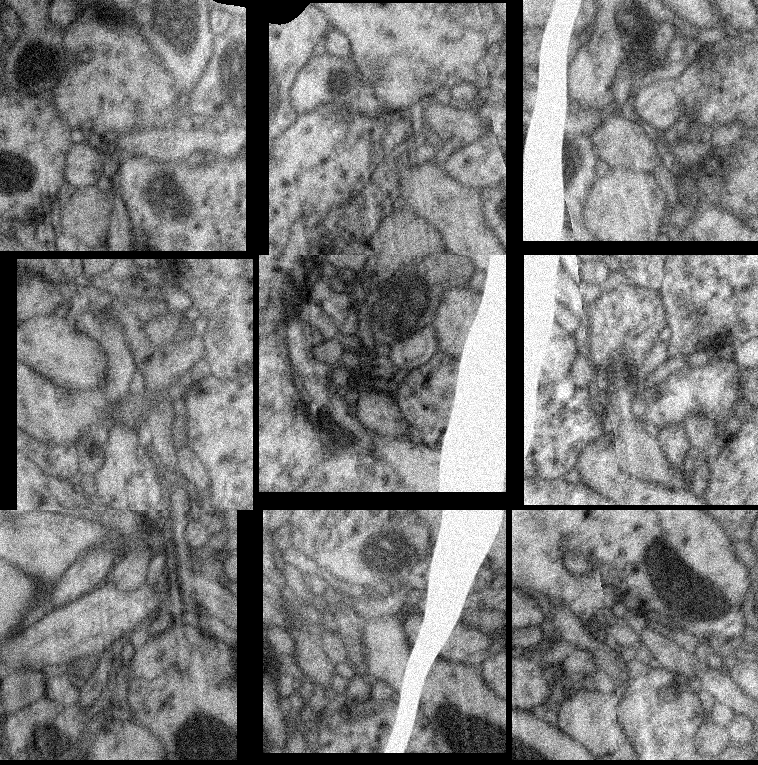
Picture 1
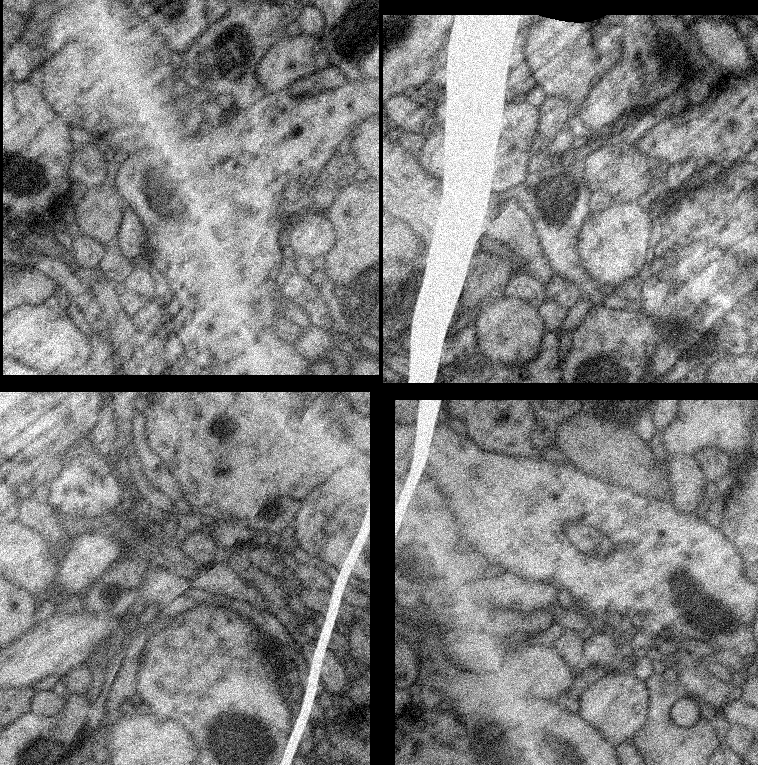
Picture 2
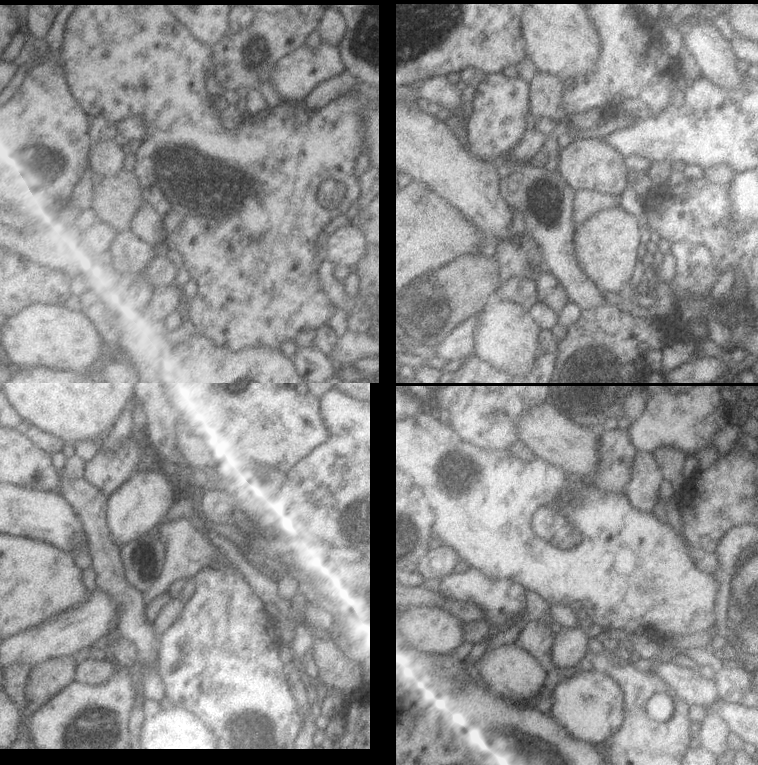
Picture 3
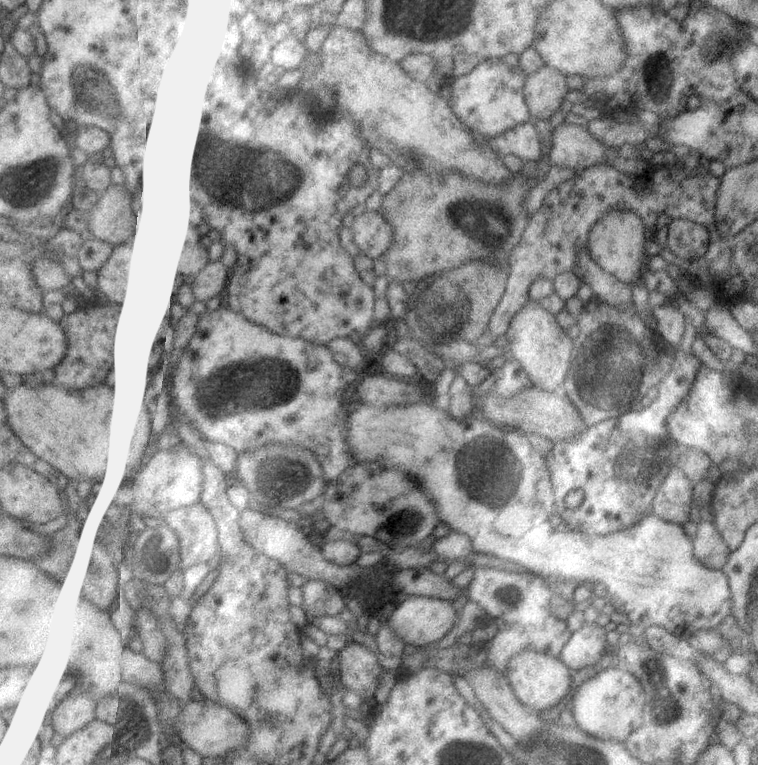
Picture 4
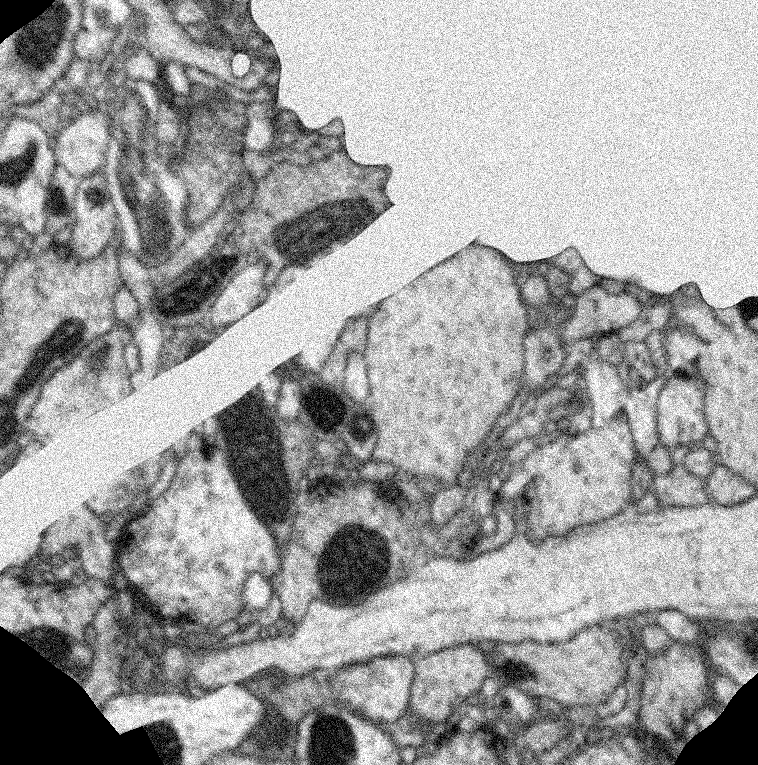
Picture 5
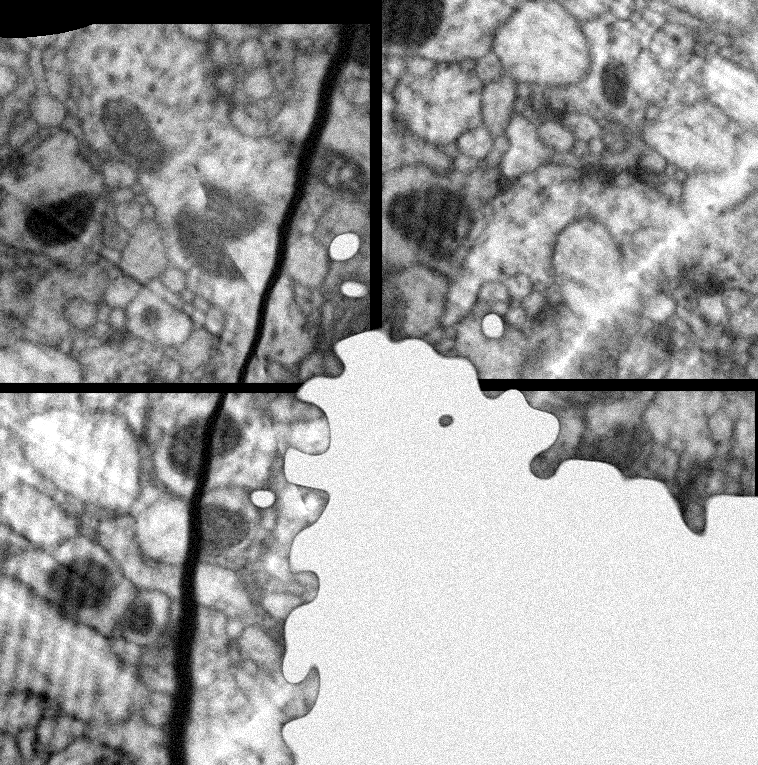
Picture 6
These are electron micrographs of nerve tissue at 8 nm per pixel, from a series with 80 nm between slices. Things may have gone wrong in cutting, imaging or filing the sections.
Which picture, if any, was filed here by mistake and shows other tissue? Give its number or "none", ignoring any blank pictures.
5

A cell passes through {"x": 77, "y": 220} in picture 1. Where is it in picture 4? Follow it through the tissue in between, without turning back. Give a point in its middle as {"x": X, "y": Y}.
{"x": 114, "y": 220}

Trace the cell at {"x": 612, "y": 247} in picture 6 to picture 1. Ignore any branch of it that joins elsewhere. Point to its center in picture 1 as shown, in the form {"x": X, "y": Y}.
{"x": 624, "y": 211}

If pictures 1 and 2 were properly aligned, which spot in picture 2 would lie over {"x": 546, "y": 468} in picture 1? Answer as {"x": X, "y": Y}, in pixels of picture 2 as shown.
{"x": 526, "y": 445}

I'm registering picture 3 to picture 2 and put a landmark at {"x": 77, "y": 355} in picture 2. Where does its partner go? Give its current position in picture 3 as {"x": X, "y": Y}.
{"x": 96, "y": 356}

